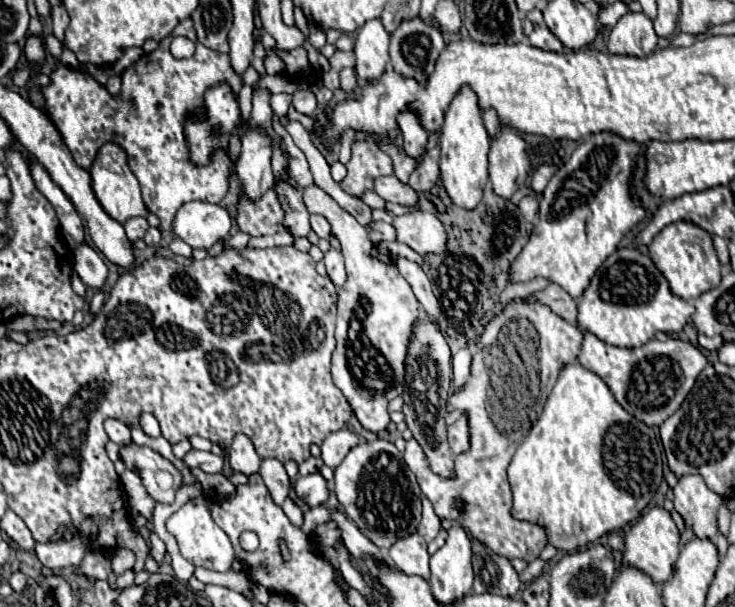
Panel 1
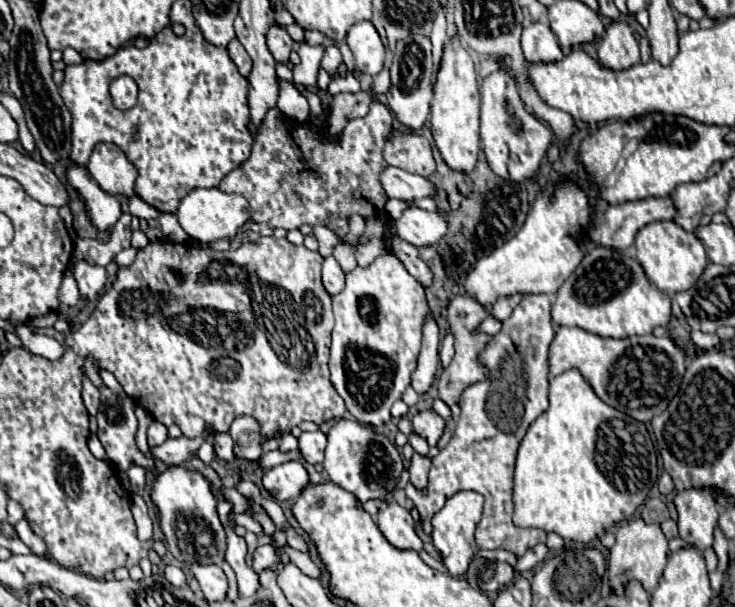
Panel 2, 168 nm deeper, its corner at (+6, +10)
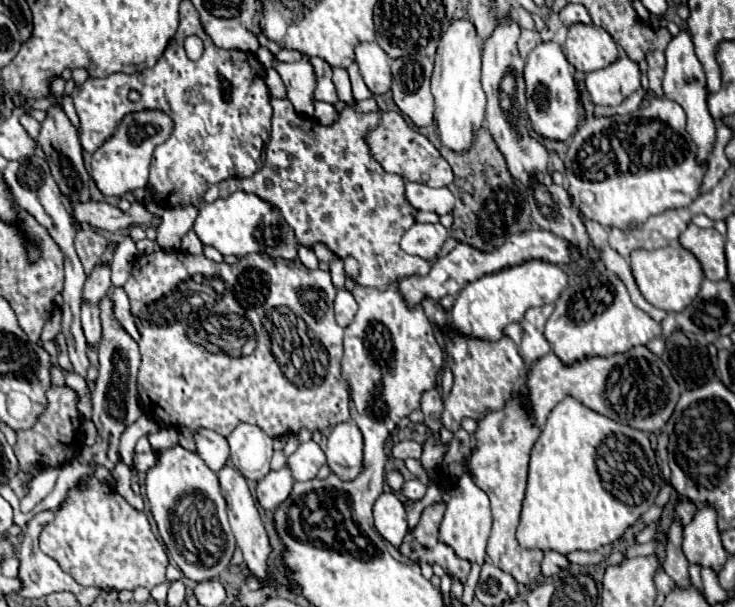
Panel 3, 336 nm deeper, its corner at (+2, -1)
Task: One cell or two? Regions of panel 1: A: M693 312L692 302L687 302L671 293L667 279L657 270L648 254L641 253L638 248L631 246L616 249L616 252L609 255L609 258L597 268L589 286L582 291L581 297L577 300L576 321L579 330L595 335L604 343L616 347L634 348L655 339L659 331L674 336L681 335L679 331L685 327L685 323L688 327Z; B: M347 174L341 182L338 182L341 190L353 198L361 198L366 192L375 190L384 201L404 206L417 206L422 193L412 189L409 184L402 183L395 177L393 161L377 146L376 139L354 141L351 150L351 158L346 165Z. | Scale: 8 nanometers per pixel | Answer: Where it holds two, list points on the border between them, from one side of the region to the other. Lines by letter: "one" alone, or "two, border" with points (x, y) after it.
A: one
B: two, border (394, 174), (379, 176), (373, 182), (374, 189)

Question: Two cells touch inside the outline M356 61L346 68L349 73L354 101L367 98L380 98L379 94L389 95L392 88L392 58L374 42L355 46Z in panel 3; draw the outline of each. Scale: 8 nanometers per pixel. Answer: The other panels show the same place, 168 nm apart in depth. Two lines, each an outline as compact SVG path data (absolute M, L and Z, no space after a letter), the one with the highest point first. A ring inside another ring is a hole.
M374 42L360 43L355 46L356 64L361 76L373 97L389 95L392 88L392 58Z
M354 61L349 65L349 67L346 68L346 72L349 73L354 101L365 100L367 98L373 97L373 94L371 94L369 88L367 88L367 85L362 78L363 76L361 76L356 61Z

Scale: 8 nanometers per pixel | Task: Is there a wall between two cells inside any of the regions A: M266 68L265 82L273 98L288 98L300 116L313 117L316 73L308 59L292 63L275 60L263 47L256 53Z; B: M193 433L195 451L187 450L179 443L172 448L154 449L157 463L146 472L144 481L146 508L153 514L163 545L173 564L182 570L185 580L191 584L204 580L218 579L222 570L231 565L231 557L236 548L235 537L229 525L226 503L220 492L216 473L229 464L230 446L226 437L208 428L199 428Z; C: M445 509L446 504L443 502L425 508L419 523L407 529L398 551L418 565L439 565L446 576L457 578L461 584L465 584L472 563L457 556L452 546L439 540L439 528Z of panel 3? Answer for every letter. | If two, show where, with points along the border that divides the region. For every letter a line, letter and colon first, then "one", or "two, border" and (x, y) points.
A: two, border (266, 69), (271, 67), (278, 74), (287, 96)
B: two, border (195, 450), (202, 461), (215, 473)
C: one

